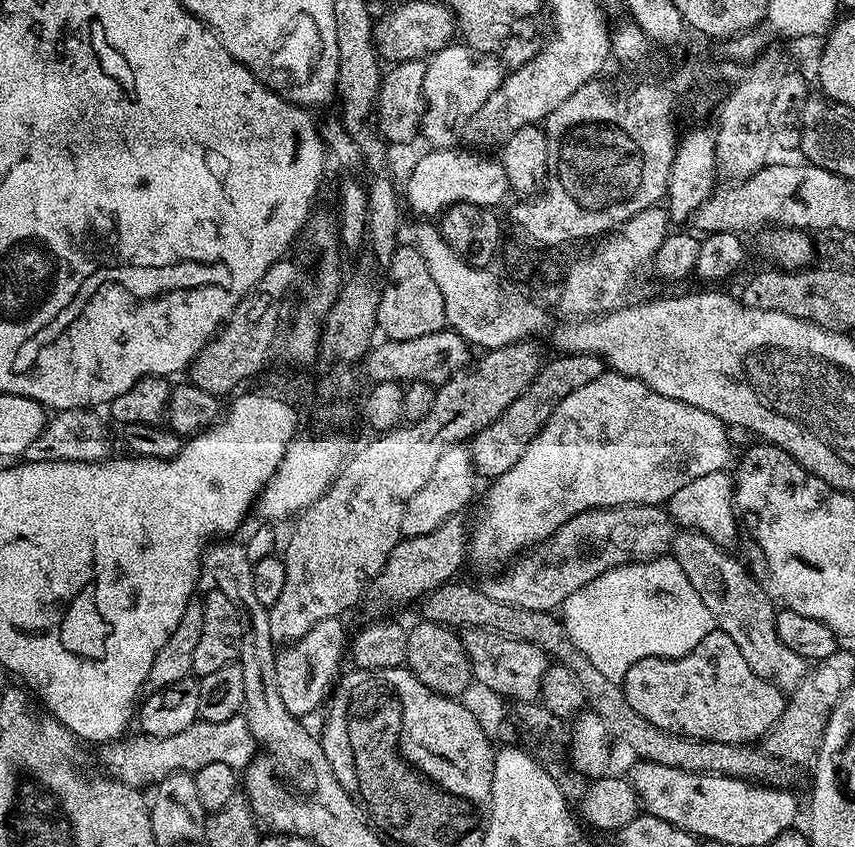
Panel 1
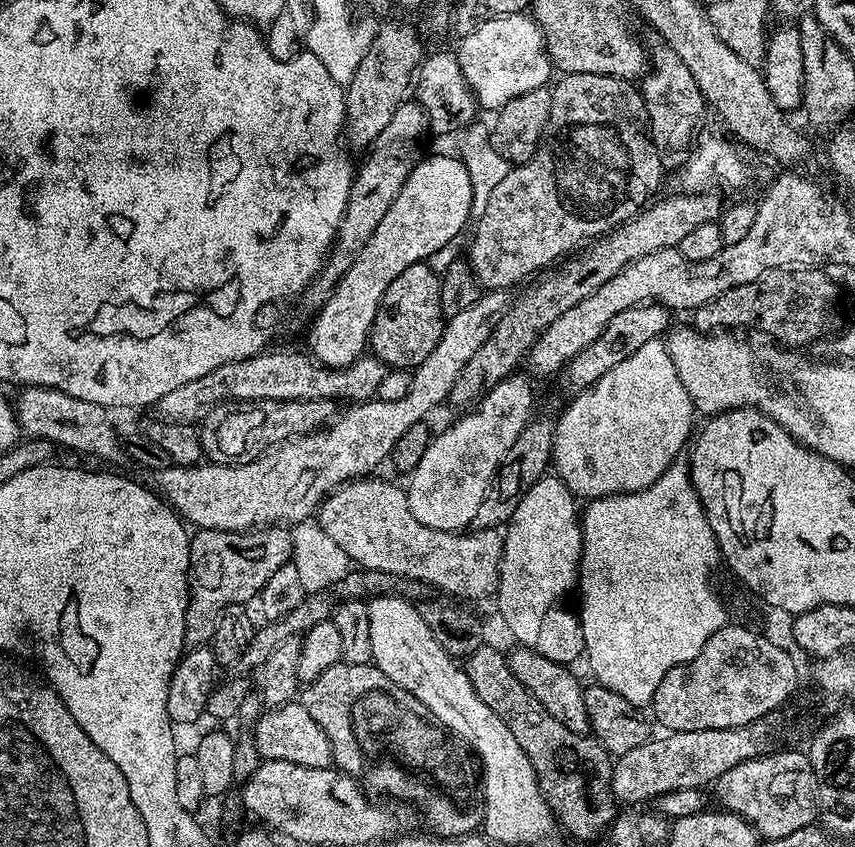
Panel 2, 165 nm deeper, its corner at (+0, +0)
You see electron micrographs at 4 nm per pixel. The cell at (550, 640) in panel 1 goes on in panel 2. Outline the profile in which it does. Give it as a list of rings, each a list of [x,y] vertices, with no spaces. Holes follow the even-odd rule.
[[[356,568],[351,570],[346,577],[339,583],[334,585],[332,592],[327,590],[311,591],[311,594],[305,595],[302,602],[298,602],[295,610],[290,610],[290,614],[286,614],[281,620],[274,620],[271,622],[264,622],[253,631],[247,650],[234,661],[230,666],[230,672],[236,678],[251,677],[260,667],[266,662],[266,658],[278,646],[282,646],[282,642],[286,642],[286,638],[294,638],[301,634],[308,632],[314,626],[318,626],[320,622],[326,621],[333,617],[333,613],[338,604],[338,600],[357,600],[373,598],[383,594],[394,594],[399,591],[398,584],[400,578],[396,575],[386,574],[382,571],[370,571],[368,569]],[[335,594],[335,600],[332,596]],[[367,595],[367,596],[366,596]]]

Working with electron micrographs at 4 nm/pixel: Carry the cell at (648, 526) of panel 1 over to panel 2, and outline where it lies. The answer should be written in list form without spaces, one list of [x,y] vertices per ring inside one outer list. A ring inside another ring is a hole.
[[[361,478],[328,493],[318,509],[318,524],[349,556],[353,565],[408,580],[433,584],[452,596],[480,600],[497,591],[504,537],[500,528],[443,532],[422,526],[408,508],[403,487],[388,480]]]

